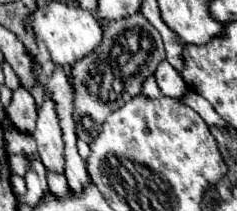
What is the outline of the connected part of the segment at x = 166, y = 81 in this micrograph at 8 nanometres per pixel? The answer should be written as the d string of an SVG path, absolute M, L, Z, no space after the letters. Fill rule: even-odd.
M163 61L157 67L155 79L157 79L157 85L159 85L161 93L165 93L167 97L183 97L187 93L187 85L183 83L179 71L173 69L167 61Z

